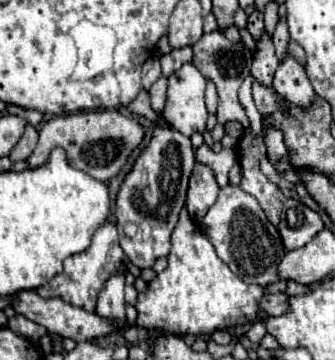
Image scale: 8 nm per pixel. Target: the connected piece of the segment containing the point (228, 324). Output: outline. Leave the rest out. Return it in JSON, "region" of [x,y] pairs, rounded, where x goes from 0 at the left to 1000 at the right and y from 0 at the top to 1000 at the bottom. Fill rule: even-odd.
{"region":[[[543,578],[537,611],[513,650],[513,689],[501,706],[501,744],[478,756],[436,800],[412,817],[412,906],[472,911],[525,933],[603,933],[639,917],[693,911],[710,900],[752,894],[776,861],[776,833],[794,800],[722,783],[669,733],[621,661],[585,633],[561,583]]]}

